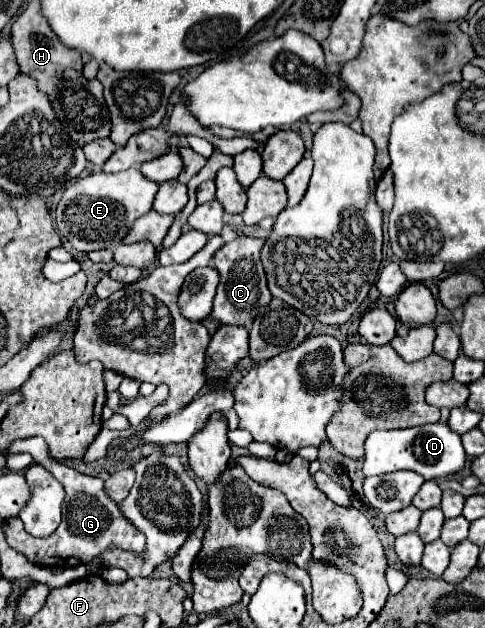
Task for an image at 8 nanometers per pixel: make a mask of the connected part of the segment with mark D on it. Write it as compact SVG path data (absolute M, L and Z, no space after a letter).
M430 423L424 427L412 427L412 429L396 429L396 431L374 431L368 435L364 443L366 455L364 455L364 477L382 475L388 471L416 471L424 479L438 479L444 475L454 475L462 471L466 453L460 441L460 435L450 429L448 423Z

